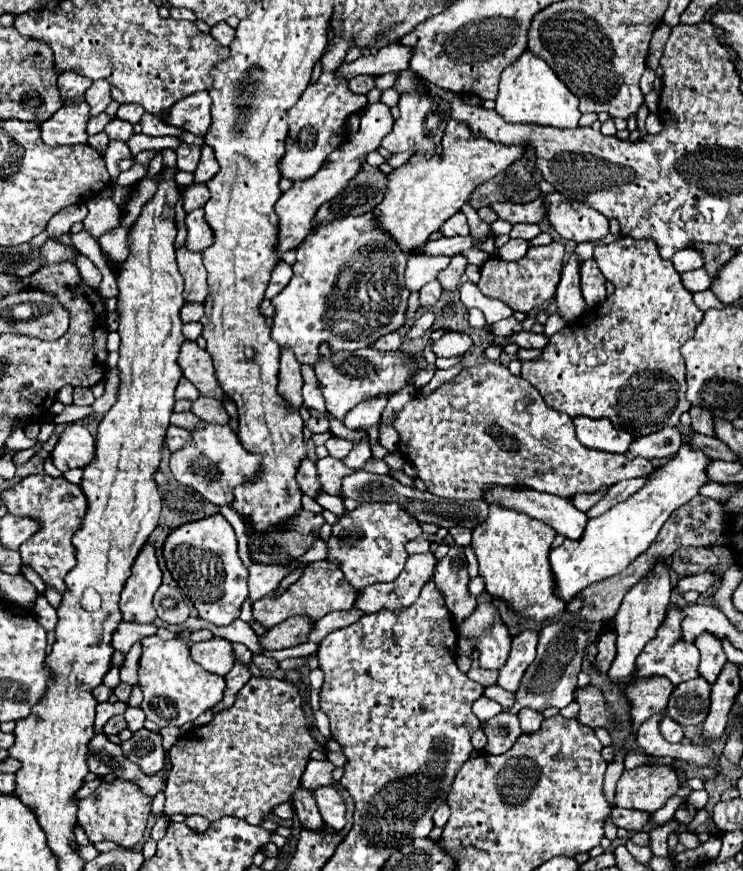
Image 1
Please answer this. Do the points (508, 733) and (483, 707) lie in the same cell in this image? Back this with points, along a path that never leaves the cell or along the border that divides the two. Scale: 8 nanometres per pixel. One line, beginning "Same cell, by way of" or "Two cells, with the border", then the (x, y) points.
Two cells, with the border (481, 723), (489, 721), (490, 718), (496, 717), (498, 714), (500, 714), (500, 712), (504, 711)

